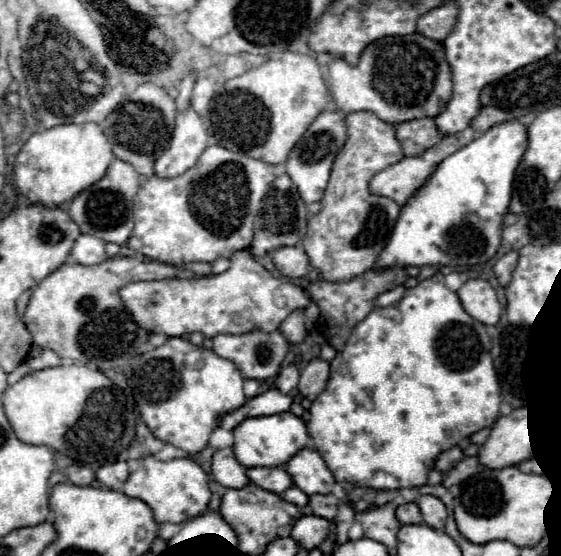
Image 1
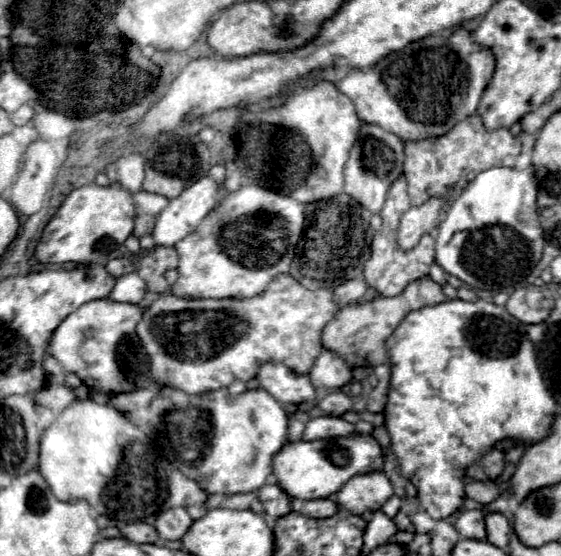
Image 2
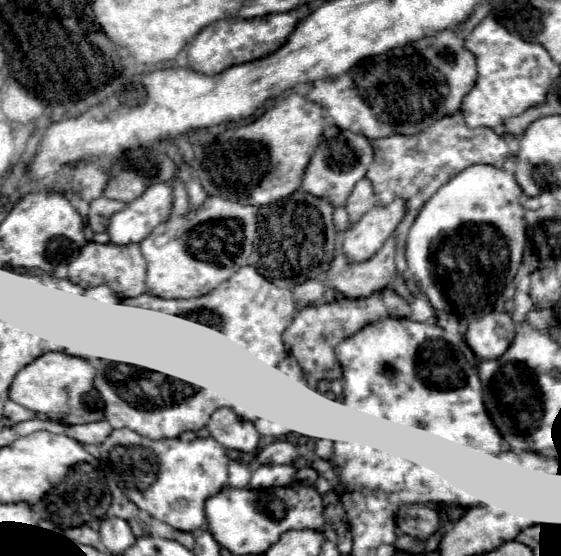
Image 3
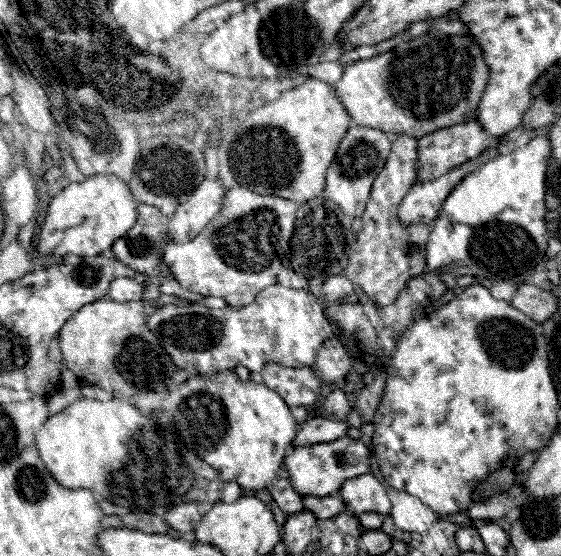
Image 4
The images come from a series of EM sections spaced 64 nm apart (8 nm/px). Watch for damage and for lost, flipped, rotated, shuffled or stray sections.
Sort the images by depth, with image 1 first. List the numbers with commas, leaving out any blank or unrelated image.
1, 4, 2, 3

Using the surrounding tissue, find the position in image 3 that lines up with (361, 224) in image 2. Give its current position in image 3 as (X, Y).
(317, 223)

